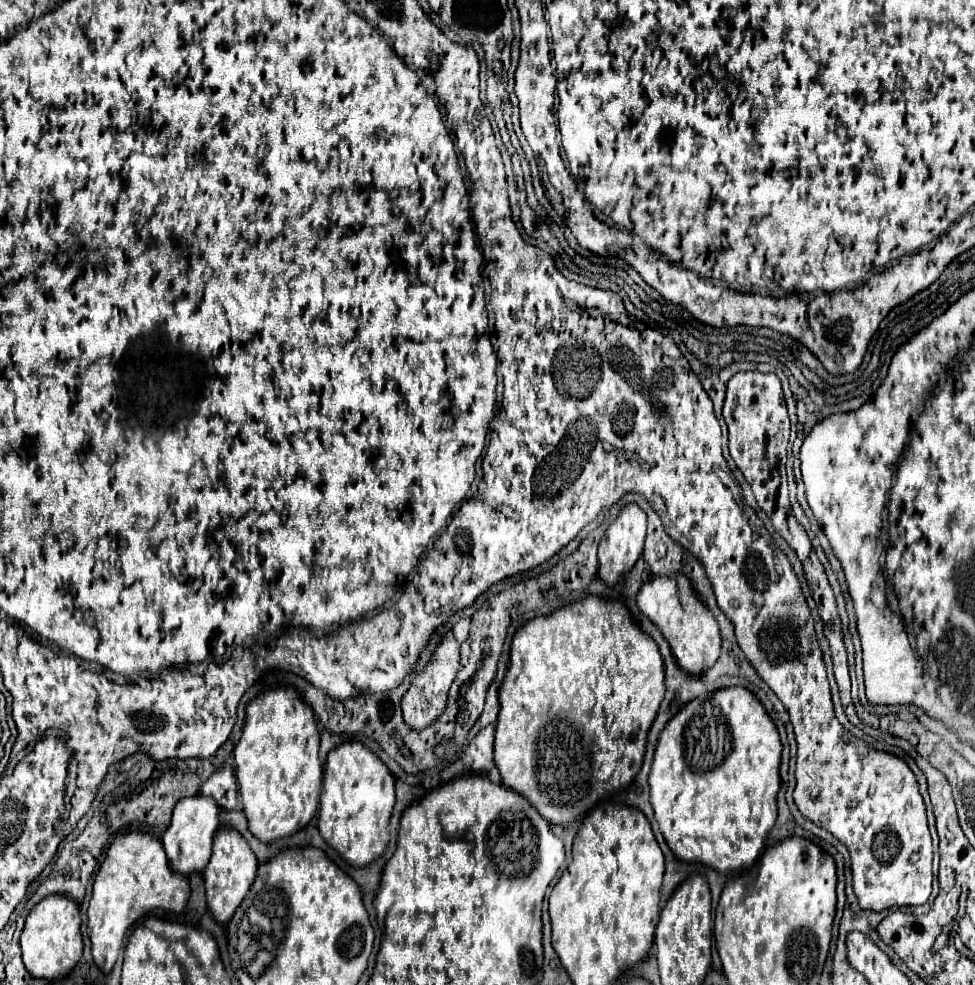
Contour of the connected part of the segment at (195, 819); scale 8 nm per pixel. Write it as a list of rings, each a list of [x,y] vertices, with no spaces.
[[[190,796],[182,798],[174,806],[172,822],[168,830],[162,836],[162,844],[170,862],[170,868],[180,872],[180,874],[190,874],[190,872],[202,872],[210,860],[212,854],[212,838],[214,832],[218,830],[218,806],[214,800],[206,796]]]

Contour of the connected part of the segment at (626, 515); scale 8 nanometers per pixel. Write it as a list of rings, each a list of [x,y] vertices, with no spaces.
[[[626,504],[618,518],[610,524],[610,528],[606,530],[606,536],[600,542],[600,550],[598,550],[598,576],[608,584],[614,586],[622,574],[626,574],[636,560],[642,556],[642,548],[644,548],[644,536],[646,536],[646,514],[640,510],[638,504]]]

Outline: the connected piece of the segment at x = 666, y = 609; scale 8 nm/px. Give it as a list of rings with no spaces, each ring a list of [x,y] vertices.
[[[670,574],[670,576],[654,576],[648,582],[642,584],[636,604],[664,634],[668,640],[672,654],[680,668],[686,674],[700,676],[708,668],[714,666],[714,662],[720,656],[720,630],[716,618],[706,610],[706,604],[694,594],[694,588],[690,586],[690,580],[684,574]]]

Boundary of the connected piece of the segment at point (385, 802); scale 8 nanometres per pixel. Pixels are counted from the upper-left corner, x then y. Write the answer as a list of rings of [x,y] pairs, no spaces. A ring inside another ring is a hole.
[[[344,742],[328,752],[320,794],[318,830],[352,866],[366,866],[388,846],[388,820],[394,808],[394,776],[386,764],[360,742]]]

